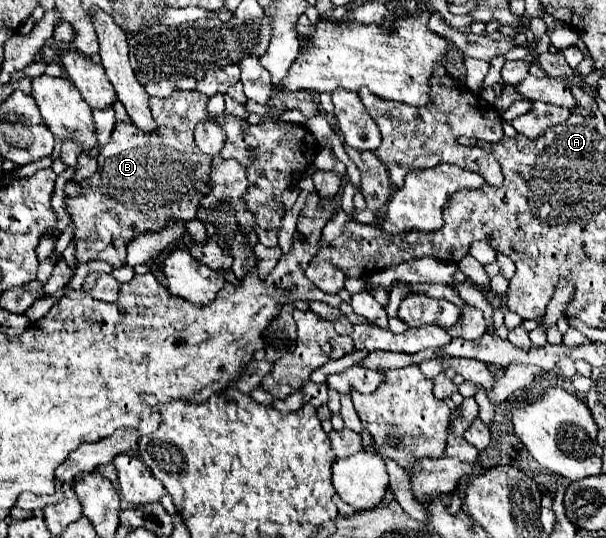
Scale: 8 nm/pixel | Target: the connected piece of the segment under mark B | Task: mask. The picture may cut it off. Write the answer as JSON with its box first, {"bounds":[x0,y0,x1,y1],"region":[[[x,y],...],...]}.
{"bounds":[66,91,212,269],"region":[[[174,91],[174,95],[166,98],[151,97],[149,105],[152,117],[156,119],[160,131],[156,135],[144,135],[136,129],[136,125],[116,125],[108,147],[100,149],[98,155],[98,171],[82,181],[82,195],[66,197],[66,209],[74,223],[74,243],[76,243],[76,261],[88,263],[92,259],[106,261],[114,269],[126,265],[126,247],[128,243],[142,235],[142,233],[158,233],[170,219],[176,221],[190,221],[196,217],[196,209],[200,199],[212,191],[208,185],[212,159],[194,143],[194,127],[198,121],[206,120],[208,113],[202,109],[208,97],[200,95],[198,91]]]}

